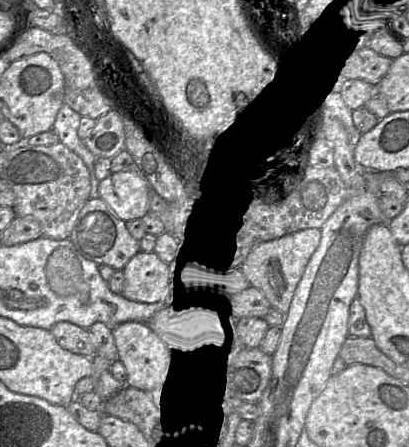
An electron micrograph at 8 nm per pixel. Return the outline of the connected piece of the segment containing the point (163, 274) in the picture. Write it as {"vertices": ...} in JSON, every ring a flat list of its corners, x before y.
{"vertices":[[139,251,123,271,125,289,121,295,137,302,168,300,178,281,174,262,160,251]]}

